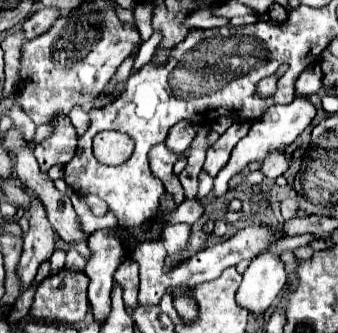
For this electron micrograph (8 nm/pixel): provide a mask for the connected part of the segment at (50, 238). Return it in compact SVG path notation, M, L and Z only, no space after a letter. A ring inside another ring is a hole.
M38 196L30 198L30 230L24 234L24 252L16 266L16 276L20 278L20 290L26 292L34 282L38 266L48 260L54 252L54 228L48 222L46 208Z

